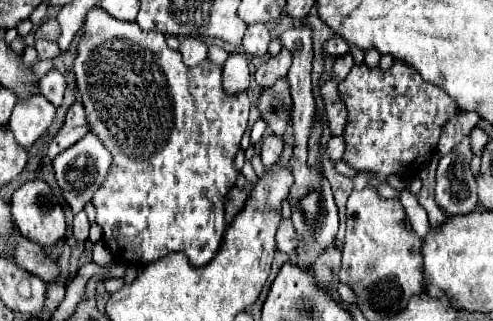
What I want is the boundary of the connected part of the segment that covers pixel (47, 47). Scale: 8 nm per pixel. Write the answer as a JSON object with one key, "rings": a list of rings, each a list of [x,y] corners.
{"rings":[[[38,39],[38,41],[36,41],[36,51],[38,51],[40,59],[52,59],[52,57],[56,57],[56,55],[60,53],[60,47],[58,47],[58,43],[54,43],[54,41]]]}

